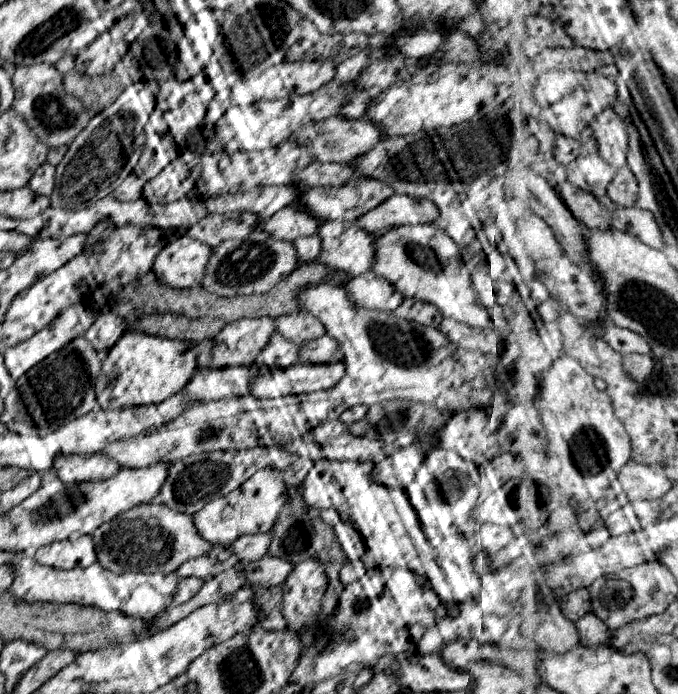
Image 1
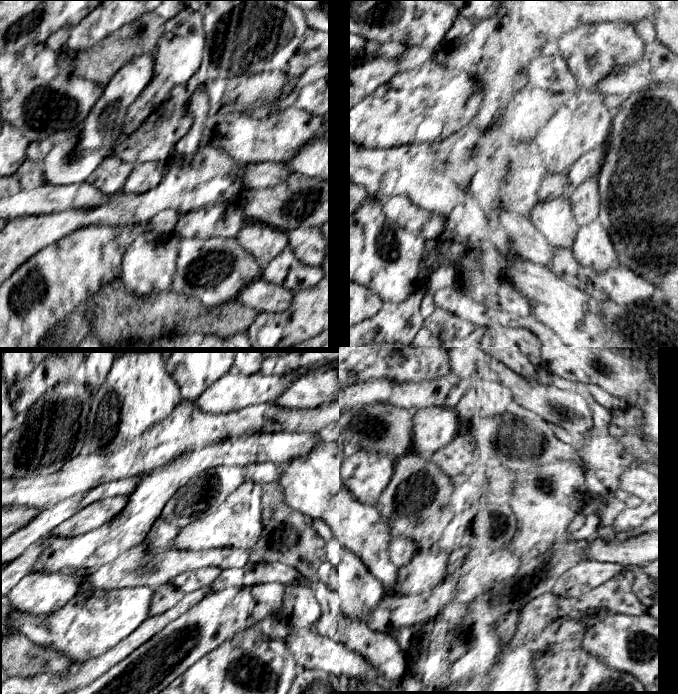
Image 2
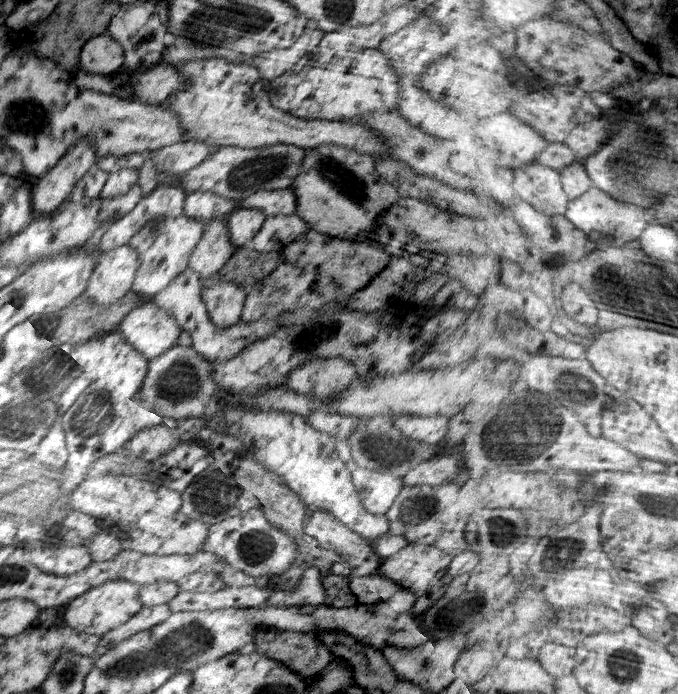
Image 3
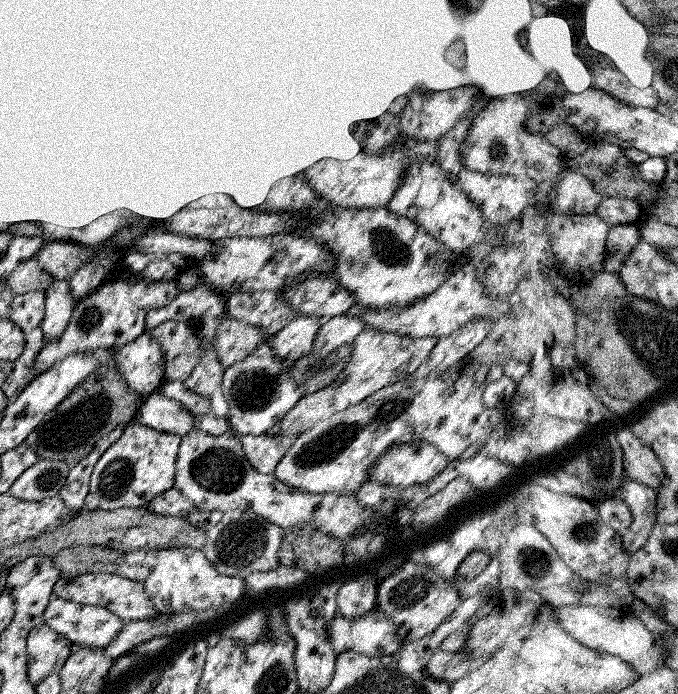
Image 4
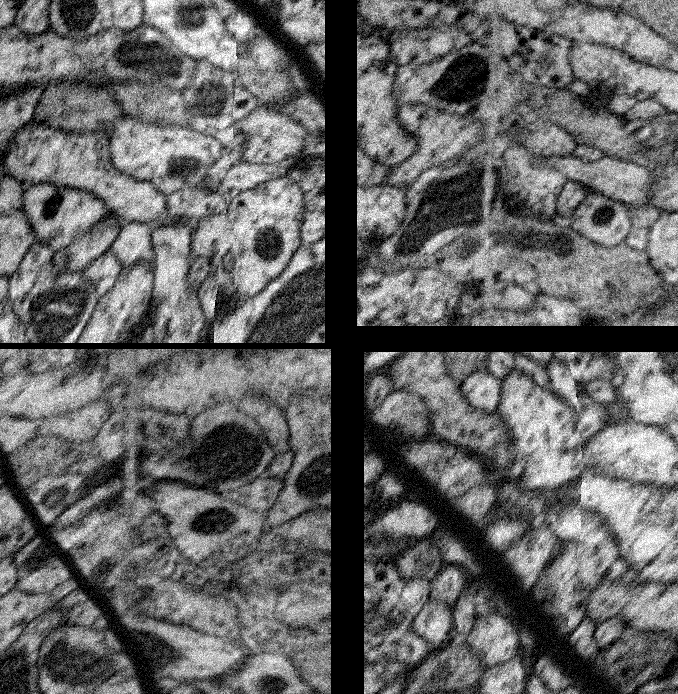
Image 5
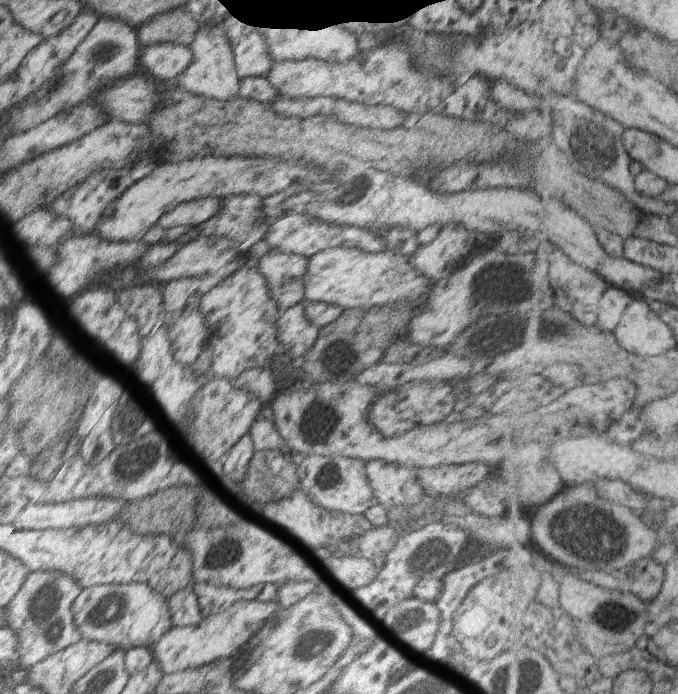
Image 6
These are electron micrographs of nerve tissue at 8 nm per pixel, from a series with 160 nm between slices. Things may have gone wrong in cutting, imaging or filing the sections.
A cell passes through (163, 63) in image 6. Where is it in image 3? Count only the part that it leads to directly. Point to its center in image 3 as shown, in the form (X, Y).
(103, 55)

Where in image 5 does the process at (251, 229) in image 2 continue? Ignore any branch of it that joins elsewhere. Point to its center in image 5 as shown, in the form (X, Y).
(581, 640)

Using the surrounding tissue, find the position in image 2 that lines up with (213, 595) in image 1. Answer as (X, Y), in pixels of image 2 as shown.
(203, 600)

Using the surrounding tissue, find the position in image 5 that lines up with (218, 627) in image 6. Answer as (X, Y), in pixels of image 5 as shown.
(188, 238)

